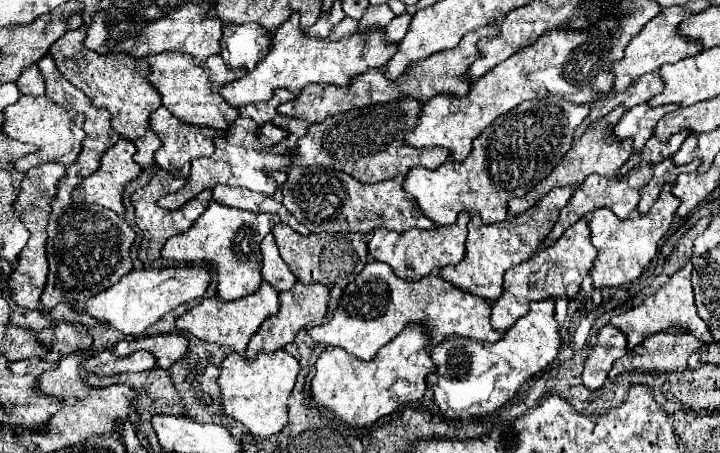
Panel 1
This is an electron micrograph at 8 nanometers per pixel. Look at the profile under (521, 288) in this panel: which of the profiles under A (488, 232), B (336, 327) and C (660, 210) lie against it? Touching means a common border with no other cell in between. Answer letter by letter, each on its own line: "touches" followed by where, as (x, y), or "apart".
A: touches (509, 268)
B: touches (490, 321)
C: touches (591, 243)

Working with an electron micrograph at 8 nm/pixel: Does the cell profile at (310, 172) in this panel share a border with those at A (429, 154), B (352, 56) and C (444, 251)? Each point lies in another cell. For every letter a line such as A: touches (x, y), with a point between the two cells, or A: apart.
A: touches (348, 173)
B: apart
C: touches (402, 231)

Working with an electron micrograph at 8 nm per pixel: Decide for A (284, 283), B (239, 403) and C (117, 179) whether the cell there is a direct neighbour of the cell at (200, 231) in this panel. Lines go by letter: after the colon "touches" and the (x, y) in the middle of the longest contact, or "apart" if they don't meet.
A: touches (261, 255)
B: apart
C: apart

